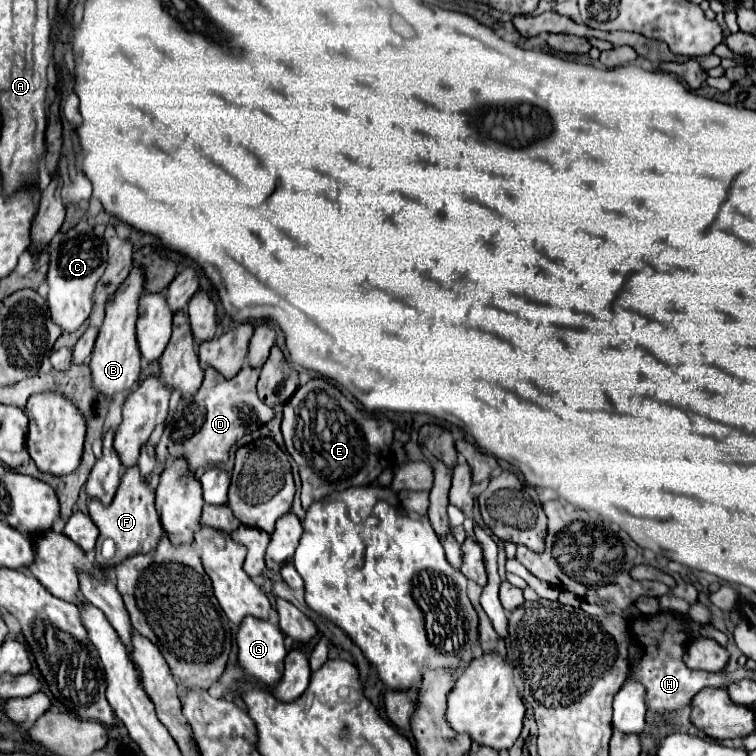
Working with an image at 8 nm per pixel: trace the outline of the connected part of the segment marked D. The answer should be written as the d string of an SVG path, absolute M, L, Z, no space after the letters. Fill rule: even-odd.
M246 364L232 380L224 380L224 376L220 376L214 368L206 368L206 376L198 392L180 400L178 410L172 416L172 426L164 430L156 446L156 458L170 462L184 456L192 472L212 462L226 462L228 450L236 444L236 440L274 418L274 410L262 404L256 396L258 374L258 368Z

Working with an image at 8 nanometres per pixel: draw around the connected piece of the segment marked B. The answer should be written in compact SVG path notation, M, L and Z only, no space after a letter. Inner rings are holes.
M134 266L120 284L120 288L114 292L114 296L106 302L106 318L102 322L100 334L96 338L96 346L90 360L92 370L92 384L96 390L104 392L106 396L116 396L118 392L124 392L138 384L140 376L140 346L136 338L136 320L138 320L138 300L144 294L146 274L142 266Z

